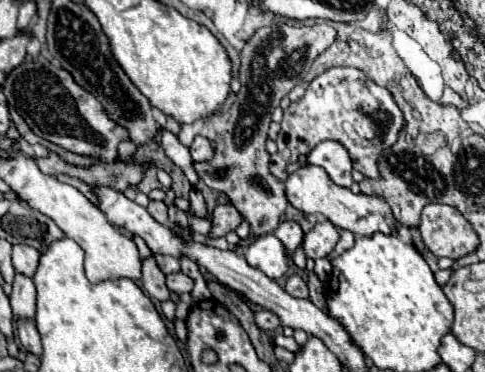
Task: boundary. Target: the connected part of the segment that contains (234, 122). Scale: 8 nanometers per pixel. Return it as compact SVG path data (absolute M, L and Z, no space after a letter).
M285 22L259 28L241 50L239 82L241 90L235 94L235 102L227 112L219 112L215 118L201 118L195 124L181 126L177 138L187 146L195 134L201 134L217 144L215 156L209 162L209 170L201 172L205 184L213 190L221 190L229 202L245 216L255 236L273 232L285 212L287 198L279 178L269 172L269 154L265 150L267 128L271 124L271 112L279 106L279 100L295 88L299 76L303 78L315 56L327 50L335 42L335 28L327 22L291 26Z

